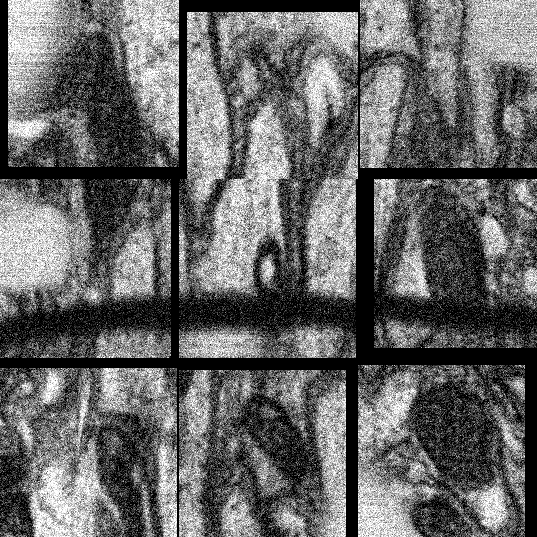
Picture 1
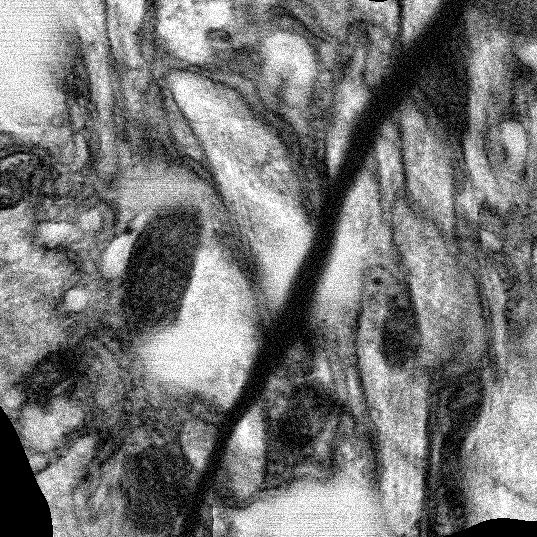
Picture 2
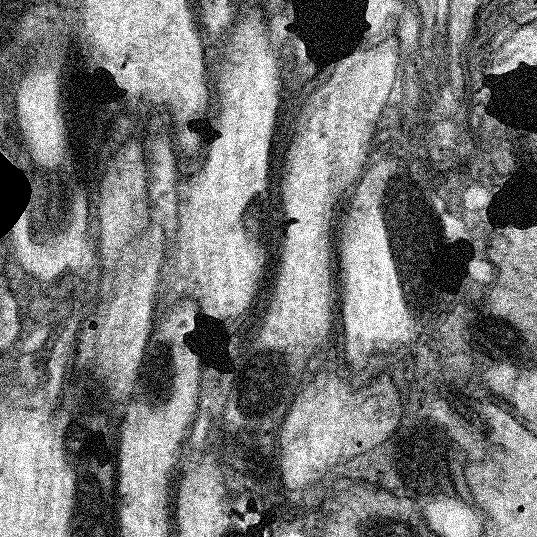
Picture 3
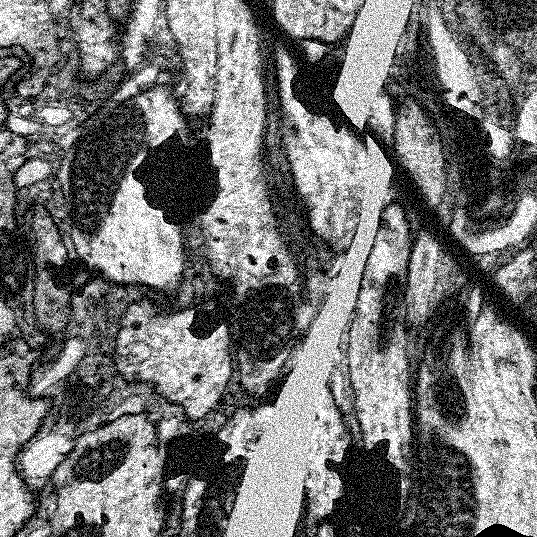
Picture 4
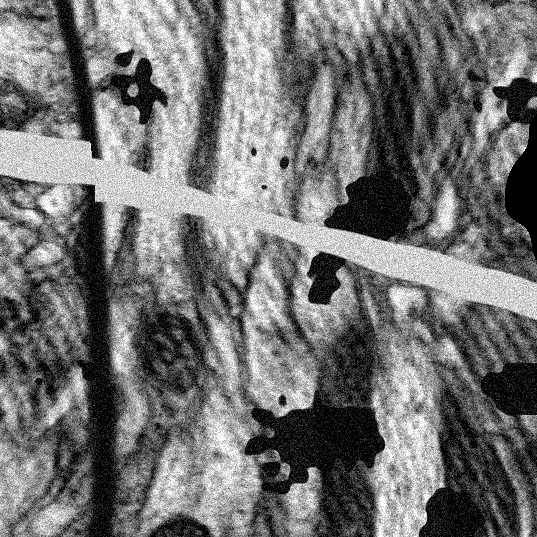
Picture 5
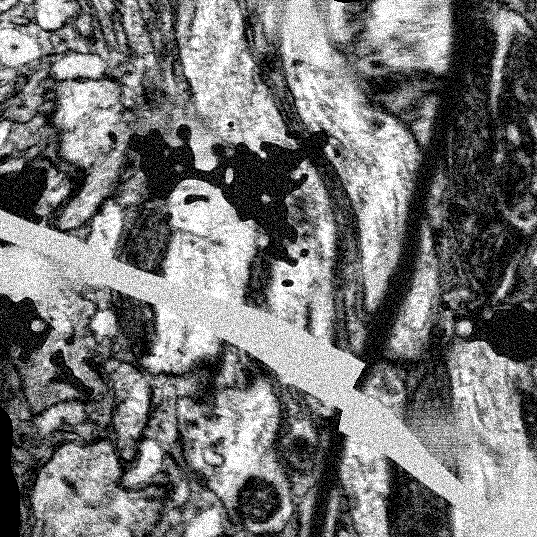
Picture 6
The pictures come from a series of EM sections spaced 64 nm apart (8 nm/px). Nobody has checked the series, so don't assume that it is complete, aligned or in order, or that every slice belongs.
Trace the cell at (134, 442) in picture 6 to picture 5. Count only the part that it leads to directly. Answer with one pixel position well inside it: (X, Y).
(61, 329)

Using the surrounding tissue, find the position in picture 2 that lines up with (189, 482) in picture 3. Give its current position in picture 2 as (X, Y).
(364, 446)

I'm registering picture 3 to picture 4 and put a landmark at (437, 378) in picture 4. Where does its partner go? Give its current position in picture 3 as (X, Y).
(91, 421)

